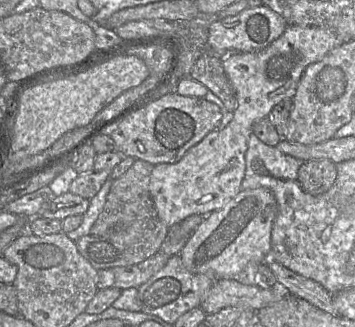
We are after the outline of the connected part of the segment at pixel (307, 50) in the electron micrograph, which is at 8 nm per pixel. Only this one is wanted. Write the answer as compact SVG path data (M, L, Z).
M287 25L284 33L266 48L231 53L223 59L224 72L237 98L233 119L225 128L208 133L180 161L155 165L150 175L150 196L160 220L168 228L191 215L208 216L223 208L242 190L248 139L256 122L269 117L278 103L292 99L305 68L339 45L335 34L326 29Z

